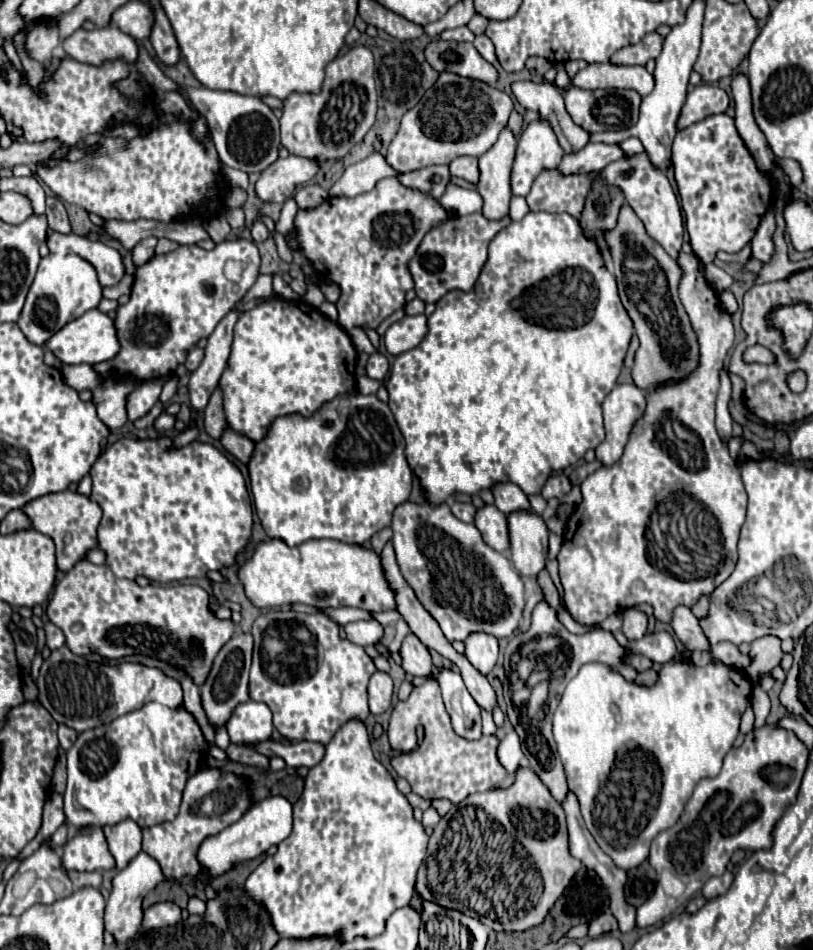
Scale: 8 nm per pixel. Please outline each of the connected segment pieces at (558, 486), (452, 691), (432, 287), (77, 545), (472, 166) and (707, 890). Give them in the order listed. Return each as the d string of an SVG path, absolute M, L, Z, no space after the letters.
M553 474L549 476L549 480L545 482L543 490L541 490L541 496L545 500L551 500L551 498L563 498L567 492L571 490L571 484L567 480L565 474Z
M443 668L437 682L441 686L443 702L445 702L449 716L451 716L453 730L467 740L481 738L479 706L473 700L473 696L469 694L469 690L465 688L461 676Z
M475 212L469 216L451 216L447 222L431 228L409 262L417 298L423 302L437 302L449 290L471 290L485 266L489 242L509 222L509 216L505 216L505 220L485 220L481 212Z
M71 490L55 492L49 496L39 496L37 500L31 500L21 510L29 516L31 526L35 530L53 538L57 548L57 568L61 572L67 572L69 568L73 568L75 562L79 562L87 550L97 546L97 526L101 520L101 512L99 512L99 506L91 502L87 496L81 496Z
M459 156L457 160L453 160L449 164L449 172L451 172L451 176L457 176L457 178L463 178L467 182L475 182L477 184L477 178L479 178L477 158L473 158L473 156Z
M725 872L723 876L717 876L717 878L709 878L705 882L705 886L703 886L703 896L707 900L711 900L715 896L721 896L721 894L725 894L729 890L731 882L733 882L733 874L731 872Z

